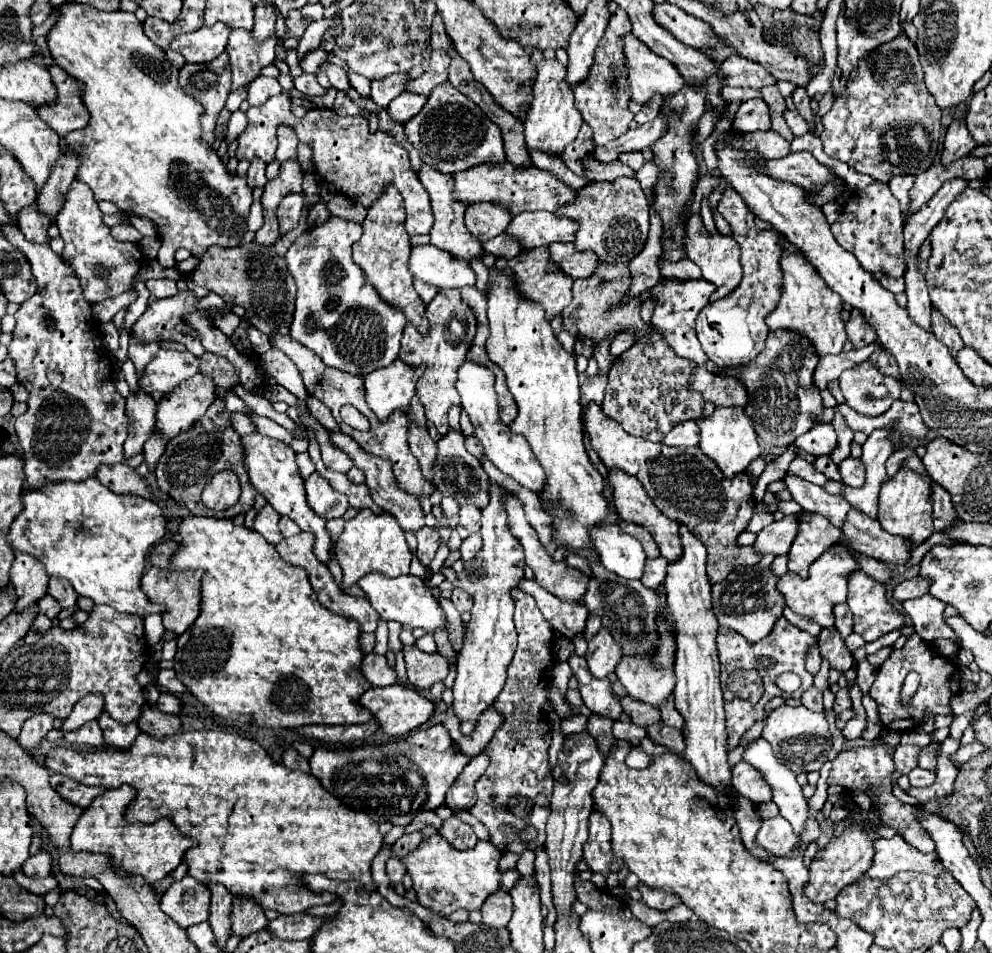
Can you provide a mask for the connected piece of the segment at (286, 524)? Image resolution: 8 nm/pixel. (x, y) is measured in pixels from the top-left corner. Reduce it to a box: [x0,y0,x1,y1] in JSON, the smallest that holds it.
[280,516,302,538]

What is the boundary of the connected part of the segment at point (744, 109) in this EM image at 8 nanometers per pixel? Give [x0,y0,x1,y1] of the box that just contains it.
[732,98,770,132]

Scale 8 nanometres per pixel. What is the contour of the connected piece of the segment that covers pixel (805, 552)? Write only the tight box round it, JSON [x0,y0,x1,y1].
[788,512,842,576]

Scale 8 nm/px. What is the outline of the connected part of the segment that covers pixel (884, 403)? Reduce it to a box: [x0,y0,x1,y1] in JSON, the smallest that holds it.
[840,360,904,416]

